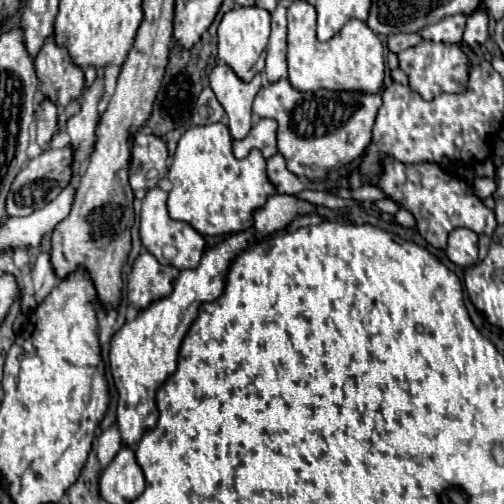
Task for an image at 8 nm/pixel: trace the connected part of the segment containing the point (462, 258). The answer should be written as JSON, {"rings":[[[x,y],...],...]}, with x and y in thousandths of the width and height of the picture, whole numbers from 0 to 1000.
{"rings":[[[905,452],[889,464],[885,508],[909,532],[929,532],[948,516],[948,464],[933,452]]]}

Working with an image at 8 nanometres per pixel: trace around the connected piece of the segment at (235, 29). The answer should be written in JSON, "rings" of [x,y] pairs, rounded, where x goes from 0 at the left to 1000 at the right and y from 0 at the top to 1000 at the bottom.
{"rings":[[[508,12],[464,16],[444,28],[433,52],[433,115],[448,123],[480,163],[496,163],[508,147],[524,139],[528,87],[536,75],[536,28]]]}

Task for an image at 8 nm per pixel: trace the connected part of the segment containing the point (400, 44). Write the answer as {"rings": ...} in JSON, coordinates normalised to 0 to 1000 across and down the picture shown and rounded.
{"rings":[[[782,67],[778,75],[770,75],[770,99],[782,107],[794,107],[798,99],[833,87],[837,75],[833,67]]]}

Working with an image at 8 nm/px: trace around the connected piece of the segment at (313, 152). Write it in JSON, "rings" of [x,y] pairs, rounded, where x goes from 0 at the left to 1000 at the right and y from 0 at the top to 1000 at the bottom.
{"rings":[[[552,159],[544,167],[520,171],[512,183],[500,222],[512,234],[540,234],[552,242],[552,302],[563,310],[567,329],[595,353],[611,353],[619,337],[659,337],[667,329],[687,329],[702,321],[734,282],[734,262],[754,214],[754,187],[718,187],[718,183],[591,183],[571,159]]]}

